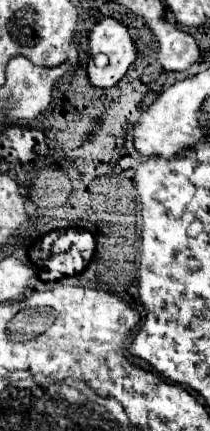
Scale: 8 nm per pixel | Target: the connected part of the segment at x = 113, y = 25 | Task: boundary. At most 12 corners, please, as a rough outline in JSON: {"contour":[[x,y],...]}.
{"contour":[[103,18],[89,32],[91,54],[109,56],[89,64],[91,84],[115,86],[137,60],[131,28]]}

